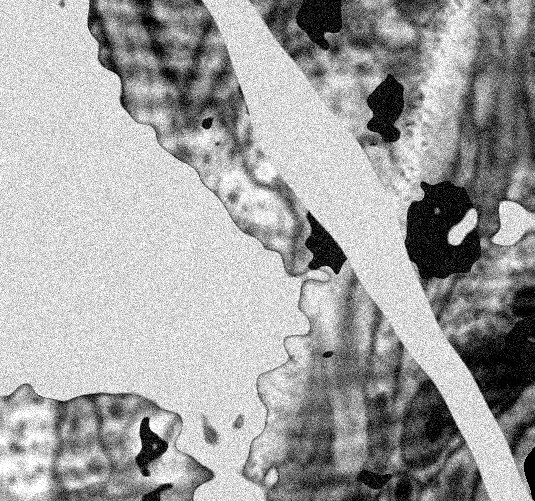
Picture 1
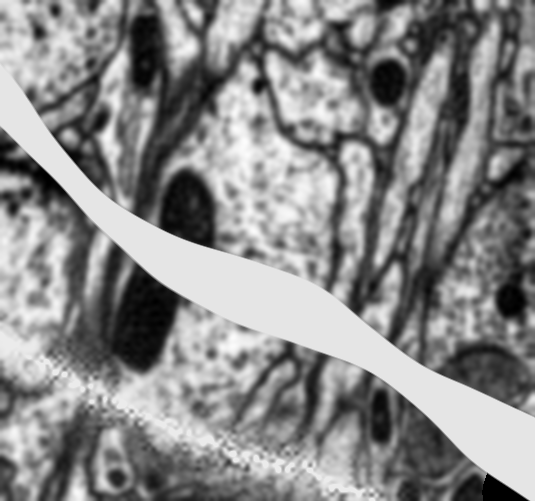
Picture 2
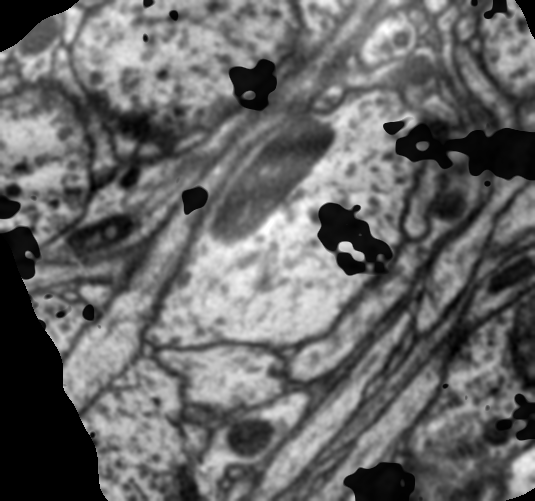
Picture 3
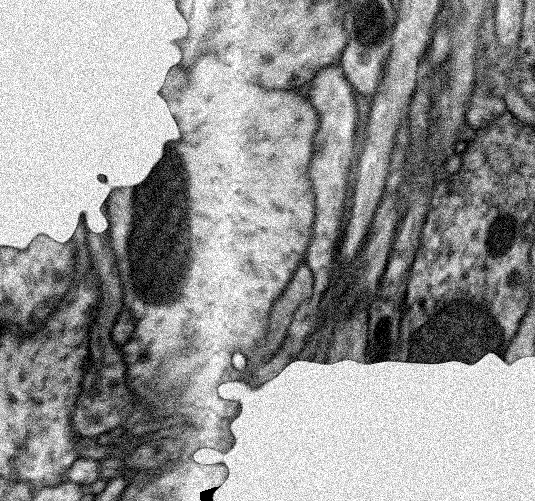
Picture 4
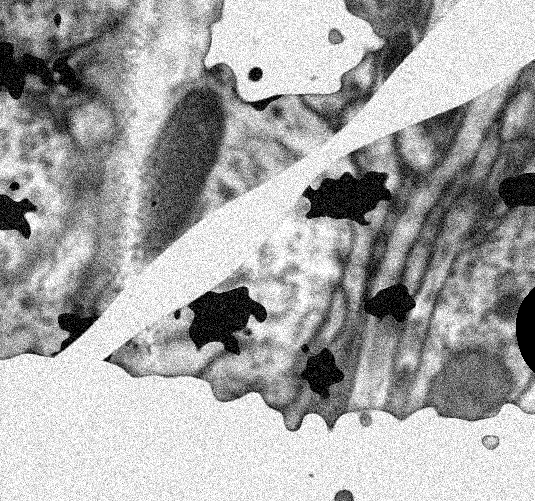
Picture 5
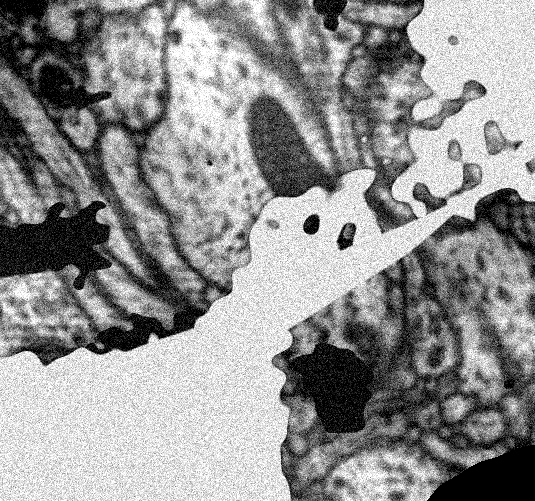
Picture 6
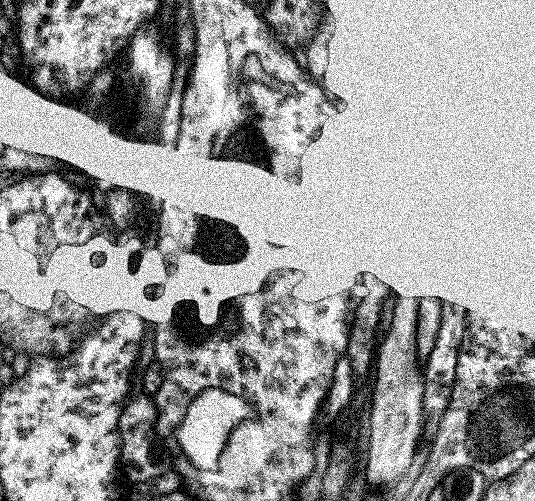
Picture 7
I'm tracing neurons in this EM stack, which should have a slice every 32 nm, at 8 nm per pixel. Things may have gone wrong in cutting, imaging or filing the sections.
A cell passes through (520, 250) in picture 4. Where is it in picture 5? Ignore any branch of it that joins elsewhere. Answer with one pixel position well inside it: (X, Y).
(493, 294)

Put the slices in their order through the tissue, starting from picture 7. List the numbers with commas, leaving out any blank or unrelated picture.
7, 5, 1, 4, 6, 2, 3

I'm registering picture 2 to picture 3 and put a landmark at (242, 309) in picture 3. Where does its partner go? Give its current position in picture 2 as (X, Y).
(261, 161)

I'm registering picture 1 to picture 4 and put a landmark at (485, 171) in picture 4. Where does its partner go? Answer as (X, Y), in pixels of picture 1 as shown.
(513, 252)

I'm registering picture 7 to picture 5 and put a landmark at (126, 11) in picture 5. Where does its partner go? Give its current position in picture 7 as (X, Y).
(155, 12)

